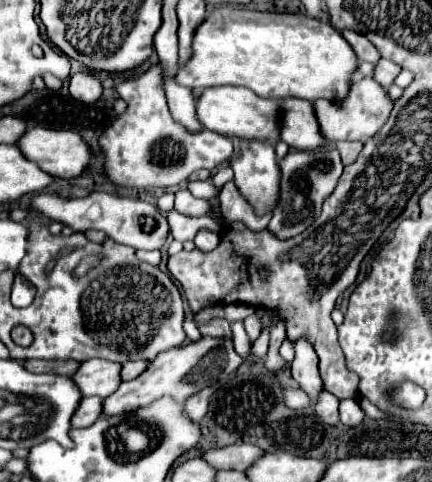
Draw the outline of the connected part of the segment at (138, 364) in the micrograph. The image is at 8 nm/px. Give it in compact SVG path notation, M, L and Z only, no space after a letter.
M126 361L126 363L122 363L120 377L122 377L122 381L130 381L130 379L138 377L144 369L146 369L146 361Z

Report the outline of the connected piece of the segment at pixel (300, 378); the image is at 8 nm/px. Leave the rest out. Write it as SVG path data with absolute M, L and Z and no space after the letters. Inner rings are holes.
M296 341L294 351L296 351L296 357L292 361L292 377L296 379L300 389L306 391L312 405L316 405L318 395L324 391L324 383L318 371L318 357L312 345L308 345L306 341Z

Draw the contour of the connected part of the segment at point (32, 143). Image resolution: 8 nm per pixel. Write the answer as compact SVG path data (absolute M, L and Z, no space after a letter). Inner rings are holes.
M32 127L18 139L16 145L22 151L22 155L30 157L30 161L36 163L44 173L52 177L60 177L60 179L78 177L84 171L84 167L92 161L88 145L74 131L54 131L44 127Z

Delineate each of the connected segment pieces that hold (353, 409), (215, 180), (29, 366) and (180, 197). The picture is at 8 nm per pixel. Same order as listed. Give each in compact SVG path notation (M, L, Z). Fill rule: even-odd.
M342 399L340 401L340 423L348 427L360 425L364 419L364 411L358 405L358 399Z
M230 164L227 167L229 168L220 169L215 176L211 178L211 182L218 189L221 189L225 183L233 179L233 169L230 168Z
M26 359L24 369L30 373L54 373L54 375L74 375L78 369L76 361L36 361Z
M180 189L176 193L176 211L184 213L184 215L208 215L212 211L212 205L204 199L196 199L190 195L188 189Z

